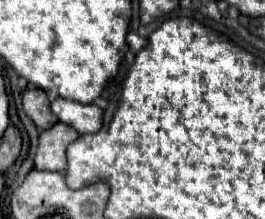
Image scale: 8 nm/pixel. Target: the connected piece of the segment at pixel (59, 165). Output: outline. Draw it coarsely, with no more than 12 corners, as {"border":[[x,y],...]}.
{"border":[[63,123],[39,135],[37,171],[65,173],[65,149],[79,133]]}

